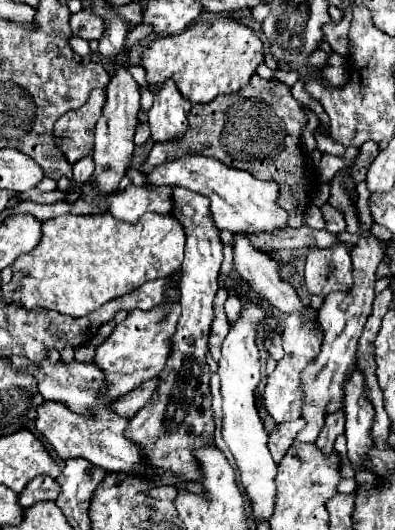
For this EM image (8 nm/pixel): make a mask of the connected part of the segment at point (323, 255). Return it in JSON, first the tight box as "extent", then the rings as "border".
{"extent":[306,247,352,297],"border":[[[346,247],[310,249],[306,257],[306,287],[310,295],[326,297],[334,291],[350,291],[352,283],[352,259]]]}

